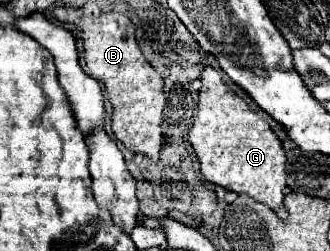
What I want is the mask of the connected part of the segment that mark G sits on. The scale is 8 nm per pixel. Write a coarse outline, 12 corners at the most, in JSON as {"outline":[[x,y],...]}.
{"outline":[[218,69],[188,141],[204,179],[288,219],[282,141]]}

